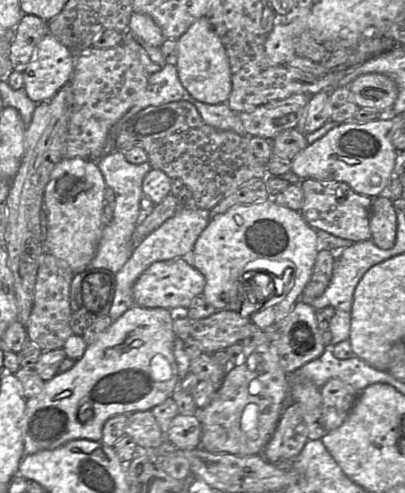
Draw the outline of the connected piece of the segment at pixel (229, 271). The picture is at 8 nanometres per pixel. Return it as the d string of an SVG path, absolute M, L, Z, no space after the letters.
M268 198L264 201L257 202L254 204L242 204L242 205L233 206L224 214L212 217L207 227L203 230L203 232L200 234L199 238L197 239L191 254L184 258L189 258L190 263L192 263L192 265L196 269L198 269L205 277L205 287L202 295L206 299L206 301L208 301L210 304L212 304L215 307L217 311L233 310L239 312L241 310L242 307L241 307L241 302L239 301L238 282L241 281L242 283L245 284L247 279L241 279L241 277L244 277L244 274L246 272L248 271L265 272L269 274L270 277L272 278L272 276L282 276L285 274L287 270L291 270L292 273L291 282L287 286L286 291L278 297L268 299L261 308L254 311L250 316L250 321L264 331L268 329L270 326L272 326L277 320L287 315L294 307L296 302L301 298L302 292L311 278L317 254L318 254L318 238L317 238L316 229L309 226L309 224L306 222L300 211L294 211L287 207L281 206L275 202L274 198Z

